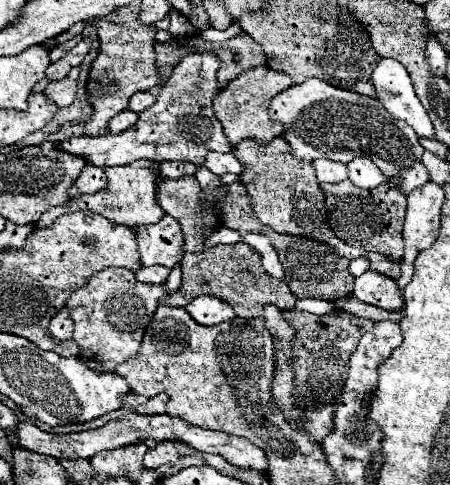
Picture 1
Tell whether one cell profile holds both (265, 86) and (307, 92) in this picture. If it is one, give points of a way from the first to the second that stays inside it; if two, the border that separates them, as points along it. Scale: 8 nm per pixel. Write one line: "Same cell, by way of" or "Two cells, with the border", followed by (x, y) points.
Two cells, with the border (282, 135), (285, 133), (286, 126), (281, 121), (273, 120), (270, 117), (269, 108), (271, 100), (277, 94), (284, 92), (294, 84)

